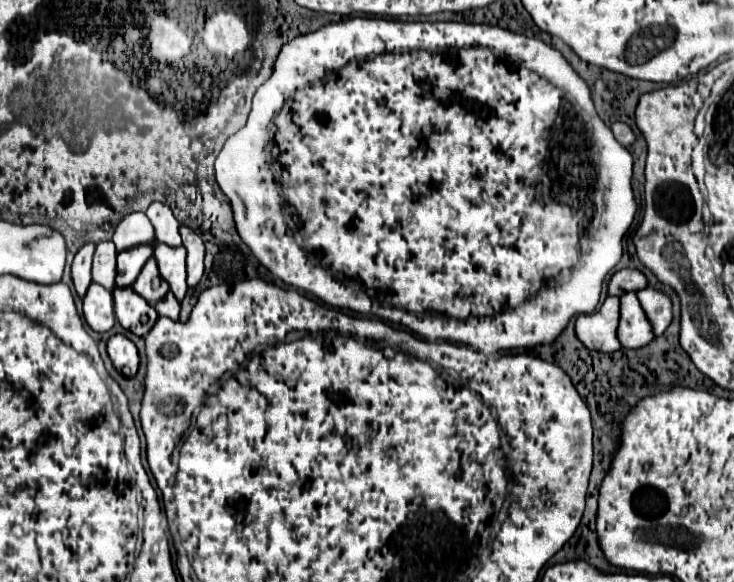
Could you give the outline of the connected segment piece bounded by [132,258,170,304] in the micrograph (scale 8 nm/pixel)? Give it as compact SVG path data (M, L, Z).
M150 258L150 260L144 264L144 268L142 268L140 276L136 278L136 282L132 284L132 288L134 288L144 300L148 300L150 304L156 304L156 300L160 300L162 296L166 296L168 290L170 290L170 288L168 288L168 282L162 280L154 258Z

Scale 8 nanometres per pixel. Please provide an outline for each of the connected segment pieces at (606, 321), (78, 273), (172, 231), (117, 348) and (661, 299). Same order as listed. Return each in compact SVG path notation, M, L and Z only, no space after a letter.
M608 296L598 312L578 316L576 336L588 350L616 352L620 350L618 340L618 318L620 318L620 298Z
M84 244L78 254L74 256L74 264L72 264L72 280L74 280L74 288L80 296L86 294L90 282L92 282L92 256L94 256L96 244Z
M152 202L146 210L146 216L150 218L154 230L156 230L156 240L164 242L168 246L180 246L180 234L178 234L178 226L180 222L174 218L170 206L162 204L162 202Z
M116 334L108 340L108 354L116 366L116 370L126 376L126 378L132 378L136 376L138 372L138 364L140 364L140 356L138 356L138 348L136 344L122 336L122 334Z
M648 286L648 288L638 292L638 300L640 300L648 320L652 320L656 336L660 336L672 322L672 300L670 300L670 296L664 294L662 290Z

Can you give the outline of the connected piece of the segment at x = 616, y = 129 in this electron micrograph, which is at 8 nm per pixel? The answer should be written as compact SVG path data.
M616 122L616 124L612 124L612 132L614 132L616 140L618 140L622 146L630 146L630 144L636 142L634 132L632 132L630 126L624 124L624 122Z

